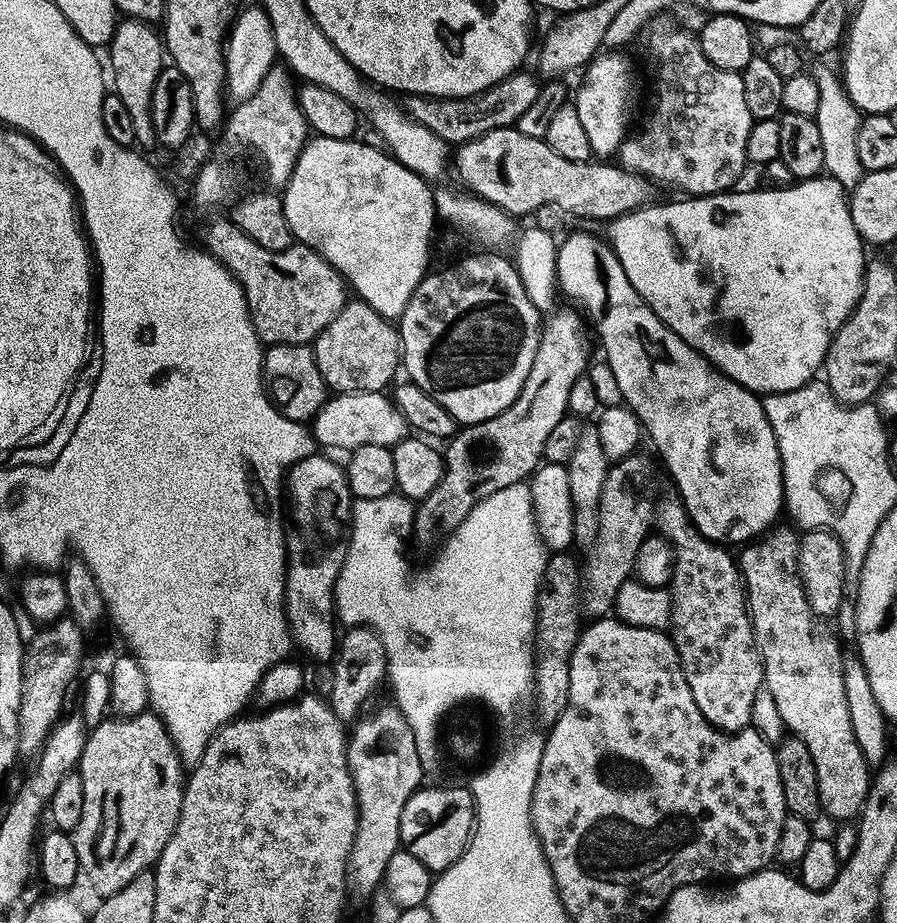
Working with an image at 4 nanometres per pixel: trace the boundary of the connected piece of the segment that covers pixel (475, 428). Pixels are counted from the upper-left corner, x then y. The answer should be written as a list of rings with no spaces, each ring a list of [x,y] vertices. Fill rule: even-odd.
[[[557,307],[541,327],[538,350],[534,354],[534,366],[530,366],[530,374],[514,403],[494,418],[461,427],[456,435],[447,441],[448,449],[443,449],[442,452],[444,457],[442,478],[436,489],[426,499],[419,501],[414,512],[414,540],[417,540],[422,547],[428,548],[436,543],[439,545],[447,540],[453,530],[468,517],[470,510],[478,506],[478,502],[490,498],[490,494],[498,490],[506,490],[506,486],[525,483],[540,467],[544,460],[543,447],[546,446],[547,438],[553,433],[554,426],[557,426],[564,416],[569,415],[568,403],[570,394],[574,390],[574,382],[582,379],[590,368],[589,329],[586,327],[585,317],[575,307],[567,307]]]

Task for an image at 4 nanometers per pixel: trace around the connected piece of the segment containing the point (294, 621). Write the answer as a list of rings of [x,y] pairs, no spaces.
[[[313,454],[304,460],[292,465],[286,477],[286,492],[292,495],[292,516],[296,520],[289,519],[286,524],[286,575],[284,577],[284,613],[288,616],[288,631],[297,649],[301,648],[308,656],[313,656],[316,660],[331,661],[336,655],[338,647],[338,631],[336,632],[336,616],[332,611],[336,608],[336,584],[340,580],[340,571],[349,563],[350,553],[348,543],[352,541],[352,505],[354,497],[348,485],[348,473],[343,467],[340,468],[332,460],[327,460],[324,456]]]

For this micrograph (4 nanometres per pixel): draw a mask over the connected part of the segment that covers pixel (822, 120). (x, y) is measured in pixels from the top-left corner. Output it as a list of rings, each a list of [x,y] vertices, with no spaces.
[[[818,60],[810,74],[818,86],[819,104],[816,107],[815,121],[821,135],[822,150],[825,151],[823,164],[825,173],[835,178],[845,191],[851,192],[864,176],[865,170],[861,166],[858,151],[856,151],[856,138],[862,122],[860,110],[854,107],[843,87],[839,75],[826,64],[827,61]]]

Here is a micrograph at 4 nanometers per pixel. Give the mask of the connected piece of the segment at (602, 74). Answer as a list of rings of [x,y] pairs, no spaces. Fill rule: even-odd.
[[[608,50],[592,57],[590,63],[583,69],[584,81],[580,89],[575,89],[574,103],[578,110],[578,119],[586,130],[586,138],[592,147],[592,156],[596,158],[612,158],[620,151],[620,143],[627,140],[632,124],[632,64],[620,50]]]

